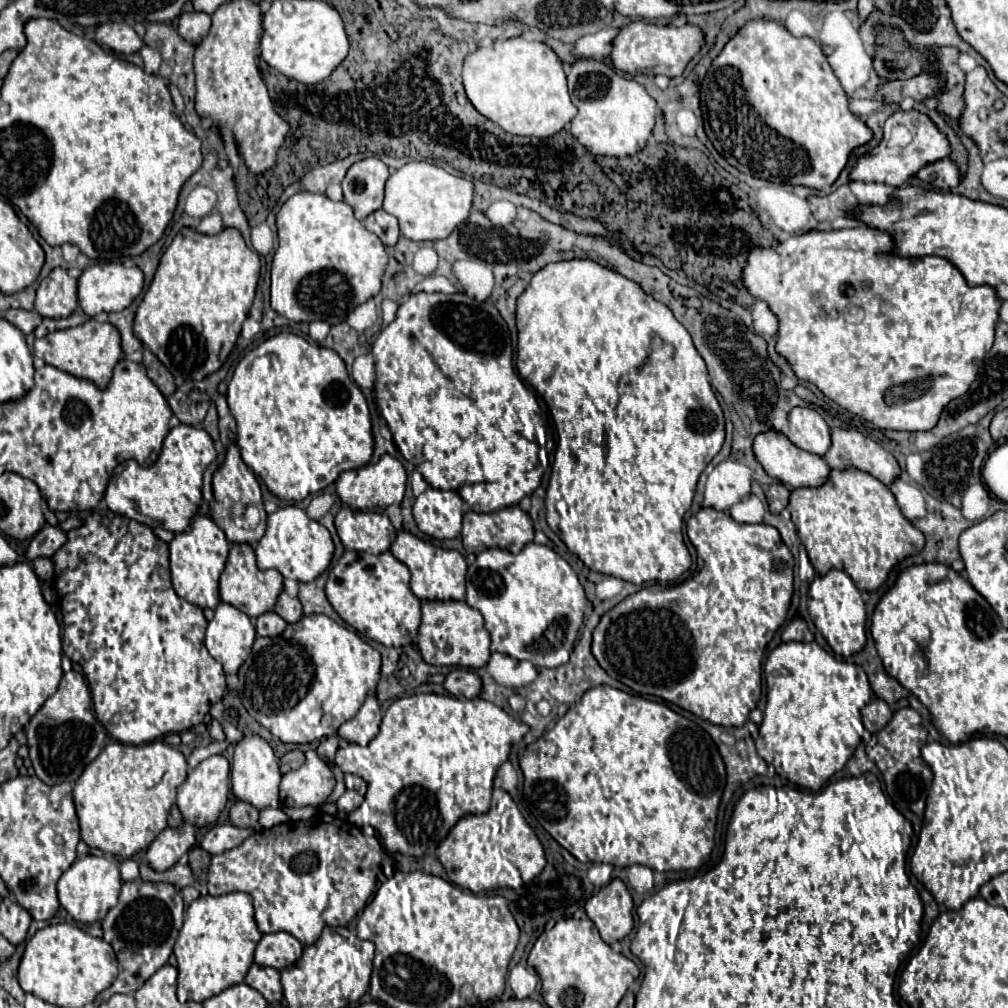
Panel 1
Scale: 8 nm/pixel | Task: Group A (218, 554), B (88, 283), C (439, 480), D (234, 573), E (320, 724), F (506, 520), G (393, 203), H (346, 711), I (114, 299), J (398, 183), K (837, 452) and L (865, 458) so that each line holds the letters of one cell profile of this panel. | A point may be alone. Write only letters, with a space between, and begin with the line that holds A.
A
B I
C
D
E H
F
G J
K L

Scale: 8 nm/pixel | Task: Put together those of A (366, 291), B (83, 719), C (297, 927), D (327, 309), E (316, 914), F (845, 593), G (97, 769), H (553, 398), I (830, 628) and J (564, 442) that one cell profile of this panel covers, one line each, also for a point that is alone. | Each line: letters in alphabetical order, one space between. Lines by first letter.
A D
B
C E
F I
G
H J

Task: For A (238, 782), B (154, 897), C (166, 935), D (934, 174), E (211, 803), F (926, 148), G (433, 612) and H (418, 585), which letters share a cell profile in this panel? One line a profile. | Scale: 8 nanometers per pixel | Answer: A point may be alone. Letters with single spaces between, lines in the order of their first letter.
A
B C
D
E
F
G
H

